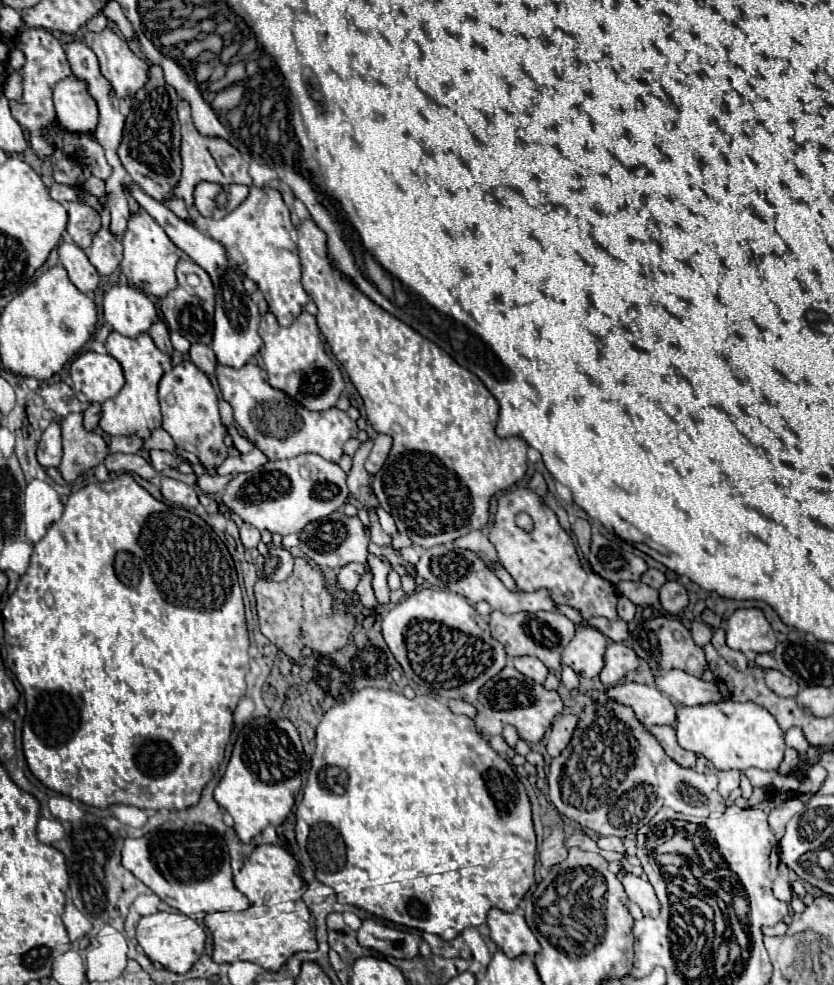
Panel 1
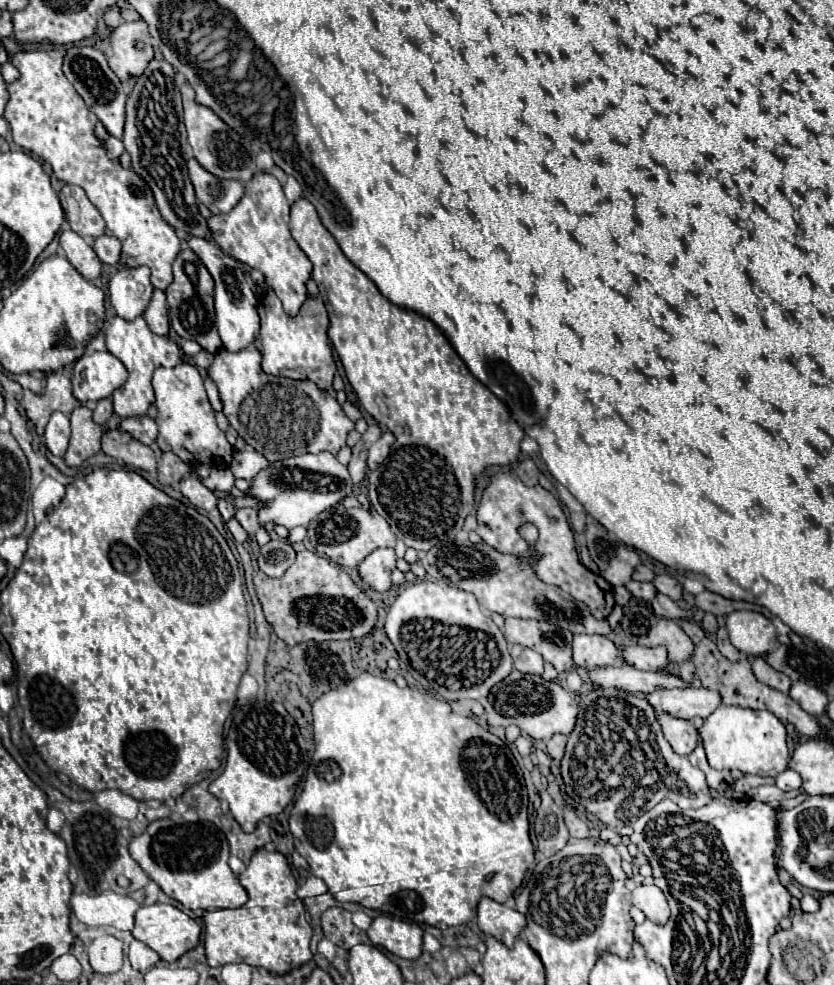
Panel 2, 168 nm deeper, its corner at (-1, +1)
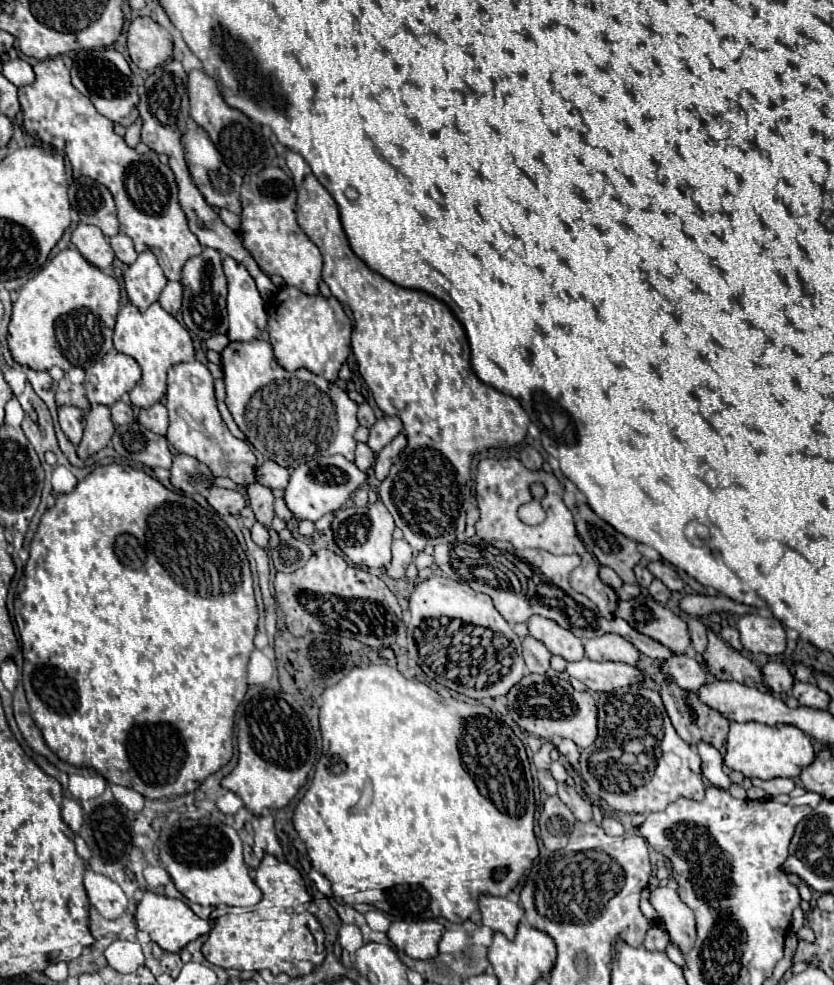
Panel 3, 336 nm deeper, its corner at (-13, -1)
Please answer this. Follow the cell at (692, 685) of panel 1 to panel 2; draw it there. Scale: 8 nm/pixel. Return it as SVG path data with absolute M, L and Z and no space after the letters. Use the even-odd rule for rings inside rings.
M609 666L609 668L593 668L589 670L591 680L603 688L619 688L627 692L643 692L649 694L659 688L691 688L679 674L663 670L663 672L645 672L631 666Z

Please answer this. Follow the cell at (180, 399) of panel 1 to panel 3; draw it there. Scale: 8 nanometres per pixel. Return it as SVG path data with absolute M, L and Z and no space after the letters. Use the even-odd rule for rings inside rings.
M181 362L169 370L167 380L167 400L165 406L169 410L169 432L167 440L175 450L189 454L211 468L215 476L227 476L239 486L247 488L255 484L255 468L257 458L251 446L245 440L235 438L225 426L213 392L213 376L201 362Z

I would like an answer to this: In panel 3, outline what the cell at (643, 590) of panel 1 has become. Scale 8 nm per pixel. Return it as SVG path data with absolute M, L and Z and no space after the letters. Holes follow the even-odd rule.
M655 578L655 580L651 582L651 586L649 586L649 594L651 594L659 604L665 604L665 602L669 600L669 596L671 596L671 590L667 590L667 586Z

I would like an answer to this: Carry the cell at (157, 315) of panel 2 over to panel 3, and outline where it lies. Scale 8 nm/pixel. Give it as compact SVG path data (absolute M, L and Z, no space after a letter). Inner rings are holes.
M167 282L167 286L159 296L159 304L163 306L163 310L167 310L169 314L177 314L181 308L181 300L183 300L181 282Z

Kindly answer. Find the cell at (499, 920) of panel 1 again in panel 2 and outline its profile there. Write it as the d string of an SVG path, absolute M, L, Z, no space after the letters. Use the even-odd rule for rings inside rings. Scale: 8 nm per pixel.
M481 898L477 906L477 924L487 934L503 942L507 948L515 944L521 930L527 926L527 920L521 912L507 908L491 898Z

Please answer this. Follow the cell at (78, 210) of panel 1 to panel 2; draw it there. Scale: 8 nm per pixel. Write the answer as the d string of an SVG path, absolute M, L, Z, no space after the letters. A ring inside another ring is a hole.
M65 184L61 188L61 206L65 212L65 218L73 232L79 236L93 240L105 232L105 220L101 212L89 202L85 190L81 186Z

